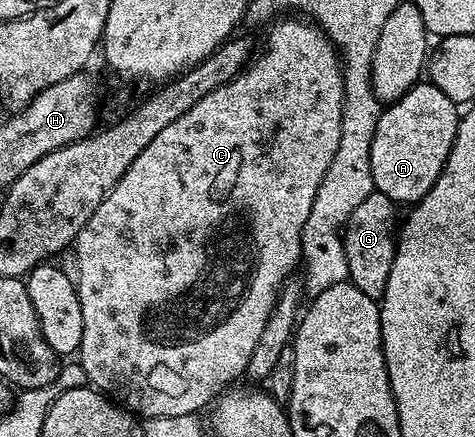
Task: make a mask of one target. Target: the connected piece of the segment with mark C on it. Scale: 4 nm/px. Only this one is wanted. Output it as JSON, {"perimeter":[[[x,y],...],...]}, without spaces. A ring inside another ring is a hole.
{"perimeter":[[[296,16],[281,17],[279,20],[273,21],[267,29],[268,28],[268,39],[264,42],[265,54],[262,55],[261,58],[259,55],[251,65],[241,70],[240,73],[237,74],[232,81],[227,82],[225,86],[222,88],[214,88],[214,92],[202,96],[202,100],[198,100],[198,104],[194,104],[194,108],[190,108],[190,112],[185,112],[183,116],[178,116],[178,120],[174,120],[174,124],[170,124],[162,132],[158,132],[158,136],[154,136],[154,140],[150,140],[150,144],[146,144],[146,148],[139,154],[138,160],[134,160],[134,164],[130,164],[130,168],[126,168],[122,180],[118,180],[118,184],[114,184],[114,188],[104,197],[102,204],[98,204],[94,216],[90,216],[90,220],[86,220],[86,224],[78,232],[74,243],[74,251],[76,250],[74,281],[76,284],[76,295],[78,295],[80,303],[82,304],[82,344],[78,351],[78,360],[86,372],[89,383],[91,383],[95,389],[99,390],[101,394],[115,400],[119,405],[127,408],[133,415],[139,416],[141,419],[157,418],[158,416],[186,416],[187,414],[196,414],[200,412],[200,409],[202,409],[204,405],[207,407],[221,391],[231,387],[233,383],[235,383],[232,382],[235,378],[241,377],[243,379],[245,377],[248,365],[250,364],[250,355],[258,345],[258,339],[262,337],[262,328],[266,328],[266,320],[270,320],[272,309],[276,303],[276,297],[280,295],[280,287],[289,281],[291,274],[288,273],[290,273],[295,266],[297,269],[298,263],[301,261],[300,237],[302,236],[302,228],[306,224],[306,216],[310,216],[310,204],[314,204],[314,196],[318,196],[318,184],[322,184],[322,176],[326,176],[326,168],[330,168],[330,160],[334,160],[334,152],[338,152],[338,136],[342,136],[344,72],[336,47],[333,46],[330,39],[324,35],[323,30],[321,30],[319,26],[313,24],[311,21],[301,20]]]}

